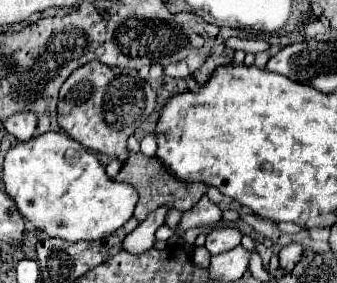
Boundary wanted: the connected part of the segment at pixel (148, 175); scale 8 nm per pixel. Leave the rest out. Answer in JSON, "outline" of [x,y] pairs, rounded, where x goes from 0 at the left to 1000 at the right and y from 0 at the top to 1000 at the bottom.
{"outline":[[[386,534],[380,541],[380,562],[368,569],[356,611],[338,625],[344,640],[374,640],[386,654],[404,661],[415,703],[409,703],[409,724],[404,724],[404,753],[398,767],[409,781],[427,781],[433,760],[445,746],[457,746],[463,731],[475,724],[504,724],[504,731],[522,731],[522,739],[540,739],[540,746],[558,746],[564,731],[576,731],[593,696],[611,682],[611,654],[605,647],[552,647],[540,633],[528,633],[522,618],[510,618],[493,583],[469,562],[469,555],[433,555],[427,541],[398,541]]]}

